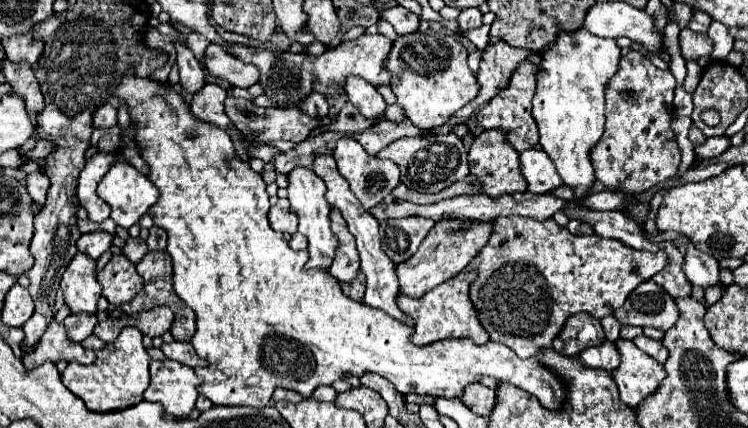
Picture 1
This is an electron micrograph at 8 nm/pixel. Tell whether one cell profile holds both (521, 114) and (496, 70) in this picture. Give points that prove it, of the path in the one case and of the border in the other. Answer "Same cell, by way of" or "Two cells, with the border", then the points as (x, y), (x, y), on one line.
Two cells, with the border (474, 117), (481, 106), (490, 102), (501, 90), (509, 87), (512, 75), (515, 73), (518, 65), (527, 59)

